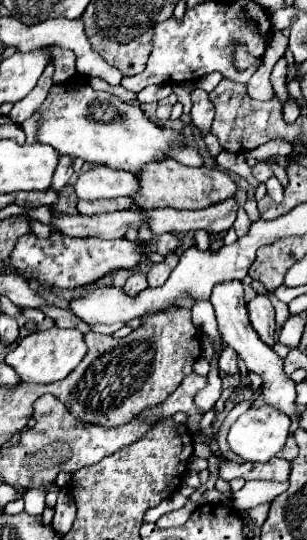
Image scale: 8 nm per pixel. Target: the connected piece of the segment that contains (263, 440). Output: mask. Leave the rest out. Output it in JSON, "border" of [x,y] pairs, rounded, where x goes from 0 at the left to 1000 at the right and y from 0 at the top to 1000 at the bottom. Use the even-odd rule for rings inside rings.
{"border":[[[850,752],[850,756],[811,756],[798,767],[772,774],[772,781],[746,796],[746,826],[752,833],[785,844],[792,852],[824,852],[824,856],[870,856],[889,844],[902,844],[909,833],[922,833],[935,807],[948,793],[948,774],[922,770],[922,763],[883,756],[883,752]]]}

